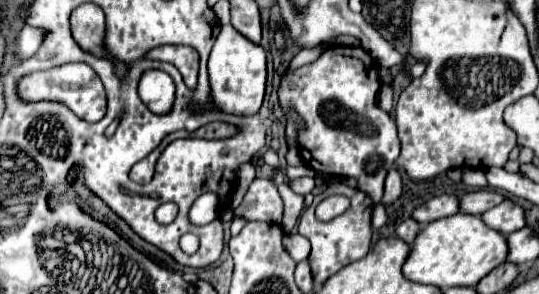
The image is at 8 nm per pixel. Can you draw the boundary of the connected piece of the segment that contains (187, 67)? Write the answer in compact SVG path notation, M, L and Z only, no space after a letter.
M157 46L145 54L149 60L165 60L171 62L183 76L189 88L197 86L197 70L199 70L199 54L189 46Z

